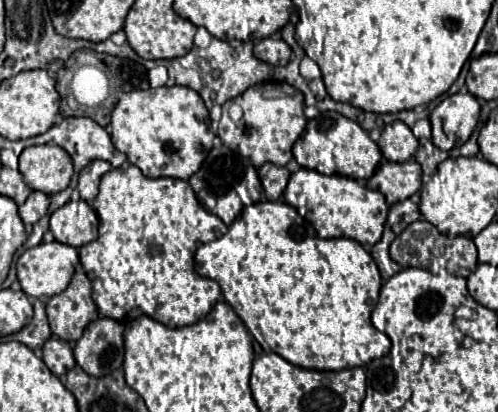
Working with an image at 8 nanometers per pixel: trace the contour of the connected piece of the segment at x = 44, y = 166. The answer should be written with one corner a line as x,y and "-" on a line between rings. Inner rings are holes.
33,145
19,155
19,171
29,189
55,195
69,185
73,161
59,145

